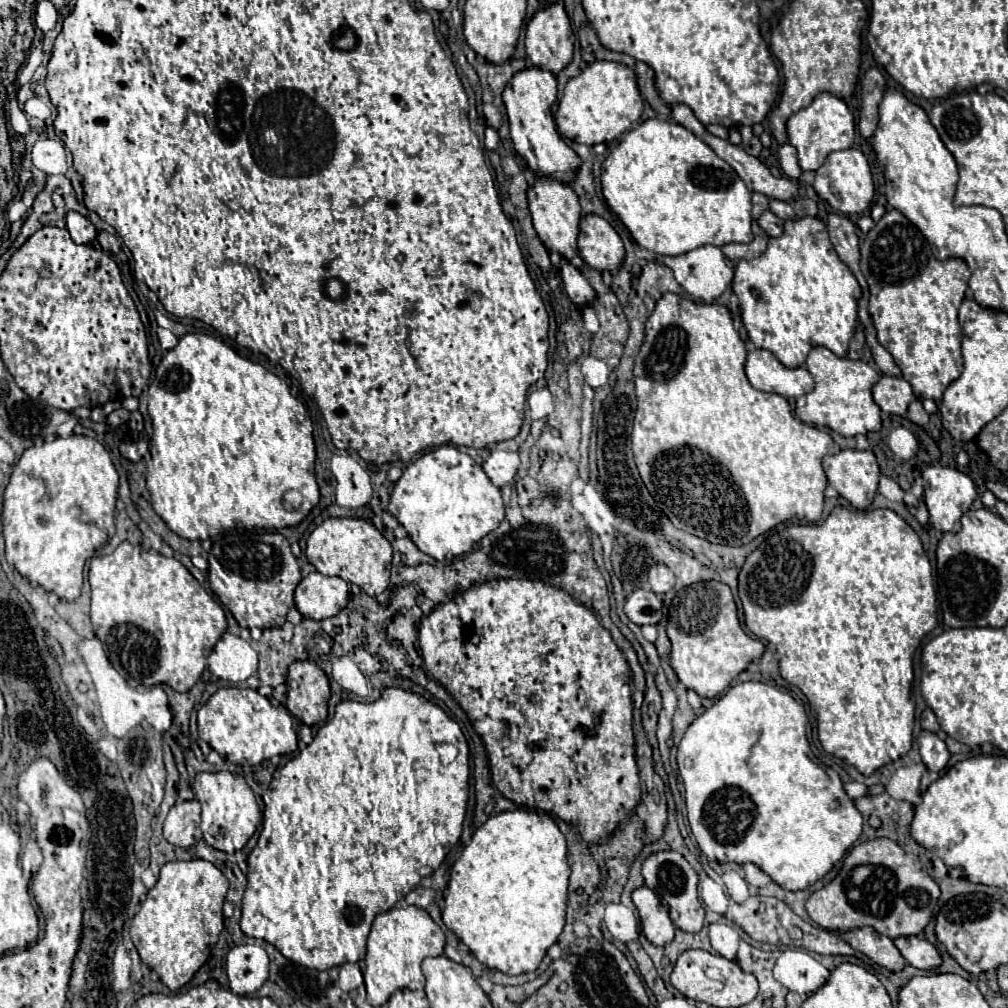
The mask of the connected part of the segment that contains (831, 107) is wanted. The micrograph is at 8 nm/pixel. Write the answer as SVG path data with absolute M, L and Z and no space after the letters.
M819 93L809 107L797 111L787 121L789 145L793 145L797 149L799 167L803 171L817 171L831 151L849 149L853 145L855 133L856 124L853 121L853 115L851 115L849 107L841 99L837 99L829 93Z

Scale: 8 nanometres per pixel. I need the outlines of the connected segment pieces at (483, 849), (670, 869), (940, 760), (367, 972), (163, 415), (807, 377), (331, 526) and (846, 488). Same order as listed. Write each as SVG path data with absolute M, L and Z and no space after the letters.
M515 809L515 811L503 811L493 817L489 817L471 837L471 843L463 849L461 857L455 861L451 867L449 875L449 885L445 891L445 905L443 905L443 923L447 925L449 931L457 933L457 937L471 949L471 953L489 969L497 969L507 975L521 975L527 971L535 971L539 963L543 961L547 949L557 941L557 937L563 931L565 925L565 909L567 909L567 879L569 879L569 865L567 865L567 847L565 847L565 837L553 823L553 819L547 813L537 813L537 811L527 811L527 809Z
M659 851L659 853L649 855L647 861L643 863L643 879L645 879L645 885L651 891L655 891L655 895L659 895L659 899L663 899L667 903L669 917L677 929L687 931L687 933L701 931L703 921L705 921L705 909L701 907L701 901L697 895L697 873L681 853Z
M921 731L921 735L917 737L917 741L919 741L921 757L923 757L923 763L927 765L927 769L939 773L939 771L947 765L949 757L951 757L951 753L949 753L945 741L941 741L941 739L939 739L935 733L931 733L931 731Z
M401 905L393 907L387 913L377 915L367 939L367 955L364 960L363 976L367 1001L373 1007L379 1007L387 1003L397 989L423 991L425 977L421 973L421 963L425 957L443 955L443 947L445 947L445 933L429 917L425 909L413 905Z
M185 335L179 339L177 347L167 351L157 367L157 377L149 385L149 415L151 415L153 434L150 439L149 451L143 460L146 463L146 486L150 493L151 505L155 513L167 523L167 527L183 539L189 541L205 541L217 533L233 529L235 523L243 523L247 529L283 529L299 525L311 509L319 503L319 485L315 481L315 443L313 443L313 423L309 419L306 407L297 401L290 392L290 385L285 379L269 373L259 363L239 357L229 345L213 335Z
M751 349L747 353L745 375L755 389L777 393L785 399L797 399L813 389L813 377L805 367L787 369L767 349Z
M327 519L323 521L307 539L307 559L315 569L329 577L341 577L357 587L361 587L367 595L375 597L383 593L389 585L389 567L391 567L391 545L389 541L365 519Z
M843 449L837 455L823 459L829 485L847 499L855 509L869 509L877 485L879 485L879 463L871 451Z

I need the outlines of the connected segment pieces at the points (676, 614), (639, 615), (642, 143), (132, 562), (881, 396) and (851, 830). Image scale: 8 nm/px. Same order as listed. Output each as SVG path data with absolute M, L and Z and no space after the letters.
M701 581L689 587L683 587L677 591L677 595L671 601L669 607L669 619L667 619L667 635L671 639L671 667L677 673L679 681L687 687L697 691L701 697L715 697L723 693L729 683L747 669L747 665L761 657L765 647L759 639L753 639L749 633L741 629L737 607L731 595L731 589L725 583L719 581Z
M633 591L623 607L625 615L637 625L657 625L663 617L663 603L653 591Z
M647 119L639 127L623 135L619 145L609 153L601 167L601 185L607 205L625 223L631 237L657 255L681 255L701 245L749 243L751 233L751 191L739 179L735 169L719 159L715 151L685 127Z
M123 541L111 555L93 557L89 565L91 621L95 635L103 641L111 665L127 679L141 685L165 683L179 693L189 691L203 675L207 657L227 629L221 605L199 585L199 581L177 559Z
M881 373L879 381L873 385L873 399L883 413L905 415L915 395L911 385L903 377L891 377Z
M747 681L747 683L737 683L735 687L731 687L725 695L721 695L717 699L717 703L713 707L709 707L703 715L699 715L687 729L685 737L679 743L679 751L677 751L677 765L679 765L679 773L683 777L685 783L685 801L687 801L687 819L691 825L691 831L697 839L699 849L709 857L709 859L717 859L721 863L733 861L733 863L755 863L757 867L761 867L779 887L787 889L787 891L799 891L809 887L811 883L815 883L817 879L821 879L845 853L847 849L859 839L861 835L861 825L863 825L863 817L861 813L855 809L853 801L847 797L843 783L837 775L837 779L833 781L823 767L819 767L807 751L809 743L805 737L805 727L807 727L807 713L805 707L800 700L793 698L788 692L775 689L771 685L759 683L759 681Z

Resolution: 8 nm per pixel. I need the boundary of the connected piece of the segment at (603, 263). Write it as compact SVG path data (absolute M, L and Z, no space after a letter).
M583 215L579 223L579 257L597 271L617 271L623 263L625 249L617 231L599 215Z

